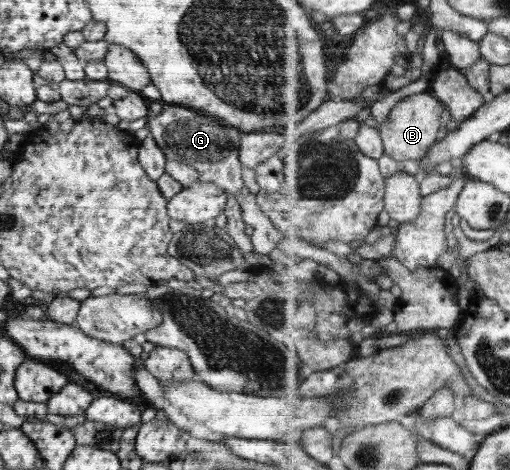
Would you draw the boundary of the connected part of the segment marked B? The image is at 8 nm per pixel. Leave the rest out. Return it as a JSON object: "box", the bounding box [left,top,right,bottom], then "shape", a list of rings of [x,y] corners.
{"box":[380,91,447,164],"shape":[[[433,91],[413,94],[398,102],[380,127],[386,142],[387,153],[399,164],[408,159],[422,160],[428,157],[432,148],[443,139],[442,115],[446,111],[446,106],[447,103],[435,93],[433,95]]]}

